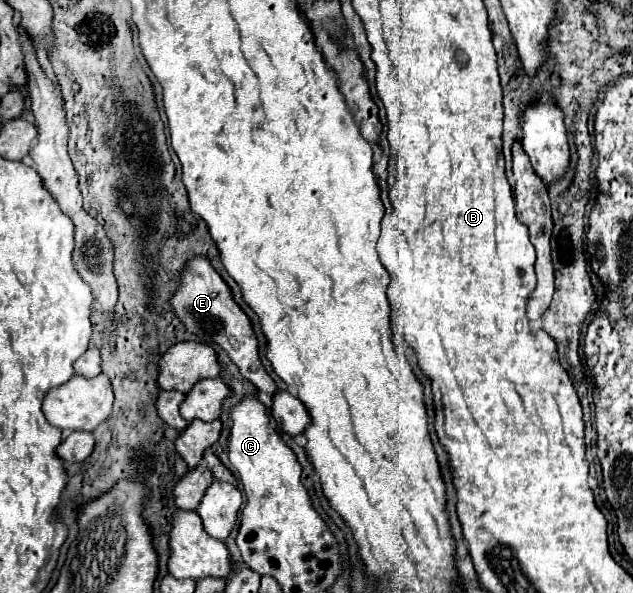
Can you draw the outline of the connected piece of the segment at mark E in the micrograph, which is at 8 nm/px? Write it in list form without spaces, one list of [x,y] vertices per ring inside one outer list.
[[[199,256],[189,262],[189,268],[185,268],[185,276],[181,278],[181,288],[173,296],[171,304],[173,304],[177,318],[185,324],[185,328],[205,342],[215,340],[229,354],[229,358],[239,366],[243,378],[247,378],[257,390],[267,392],[269,396],[273,396],[277,392],[273,378],[265,372],[265,368],[259,360],[259,340],[253,332],[253,326],[251,326],[247,314],[233,300],[229,286],[213,270],[213,266],[207,258]]]

